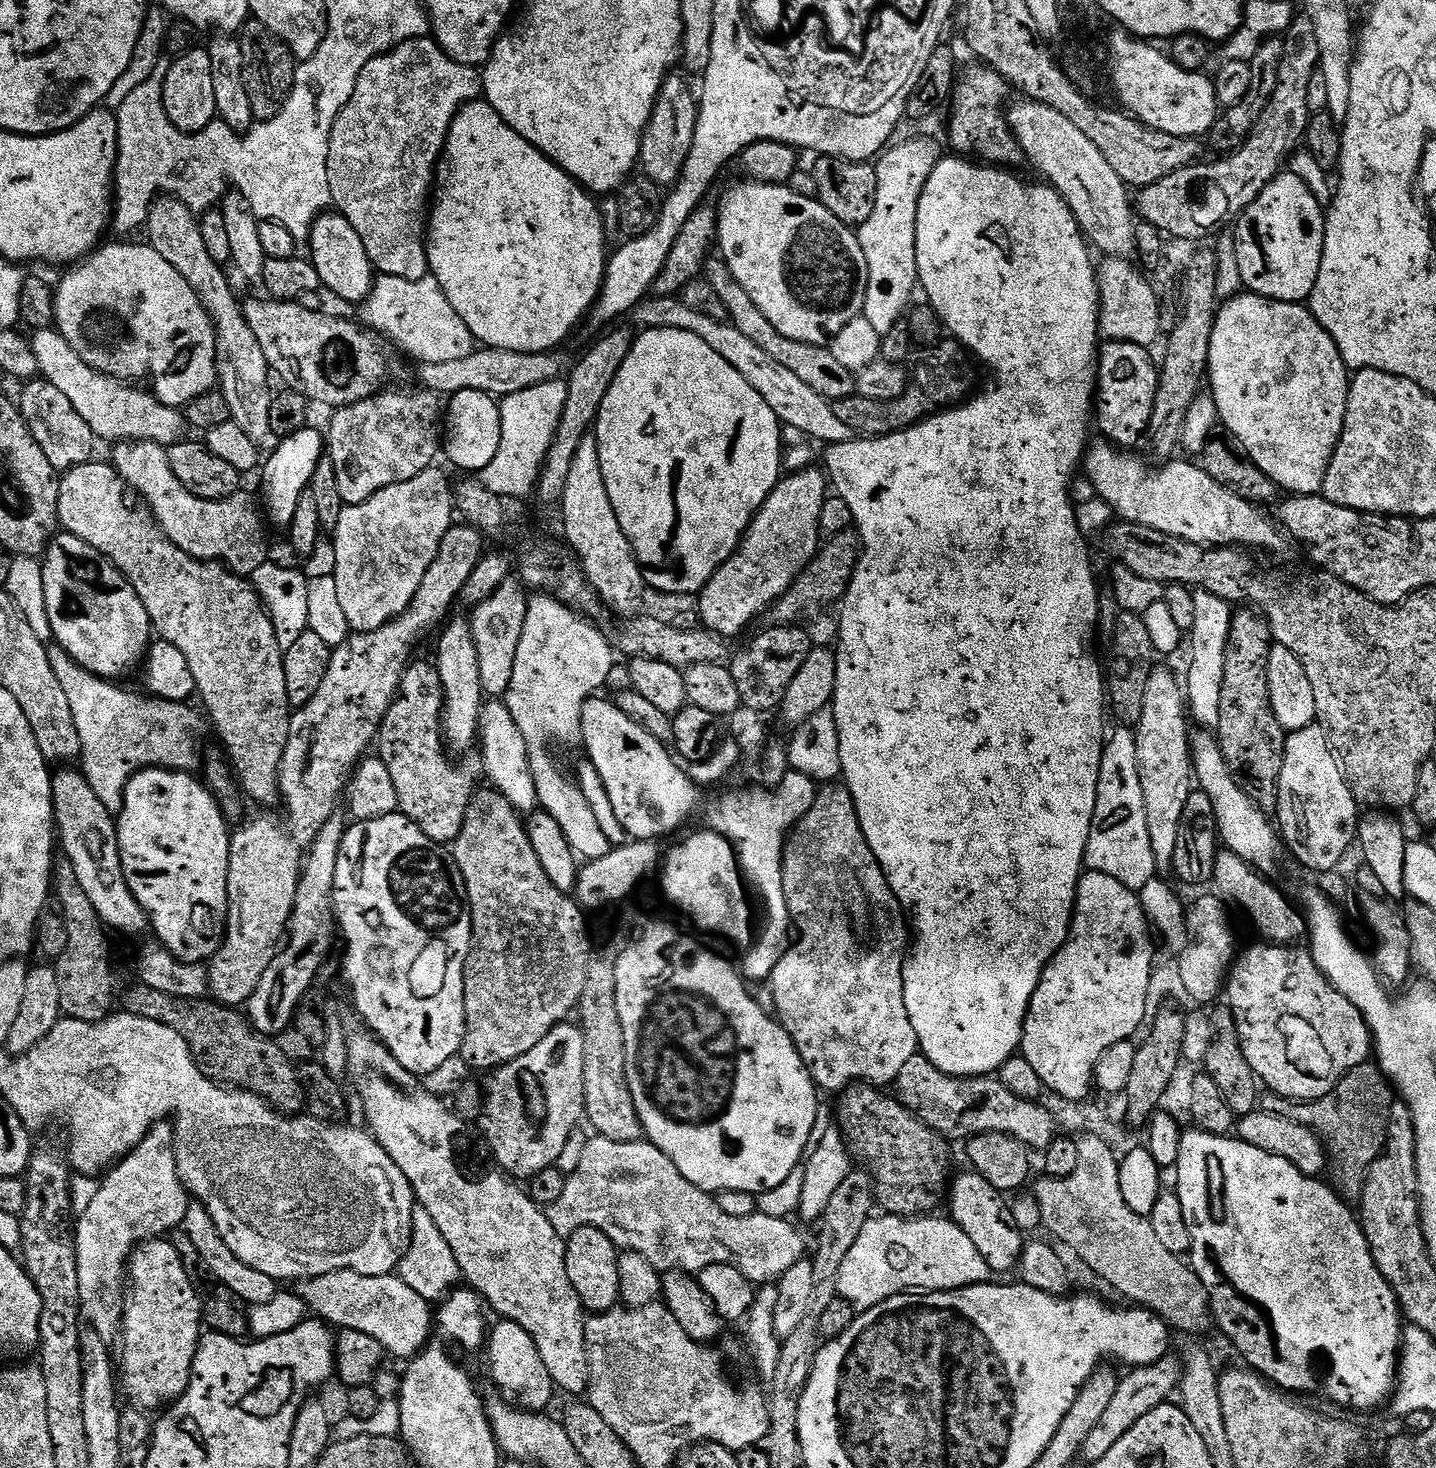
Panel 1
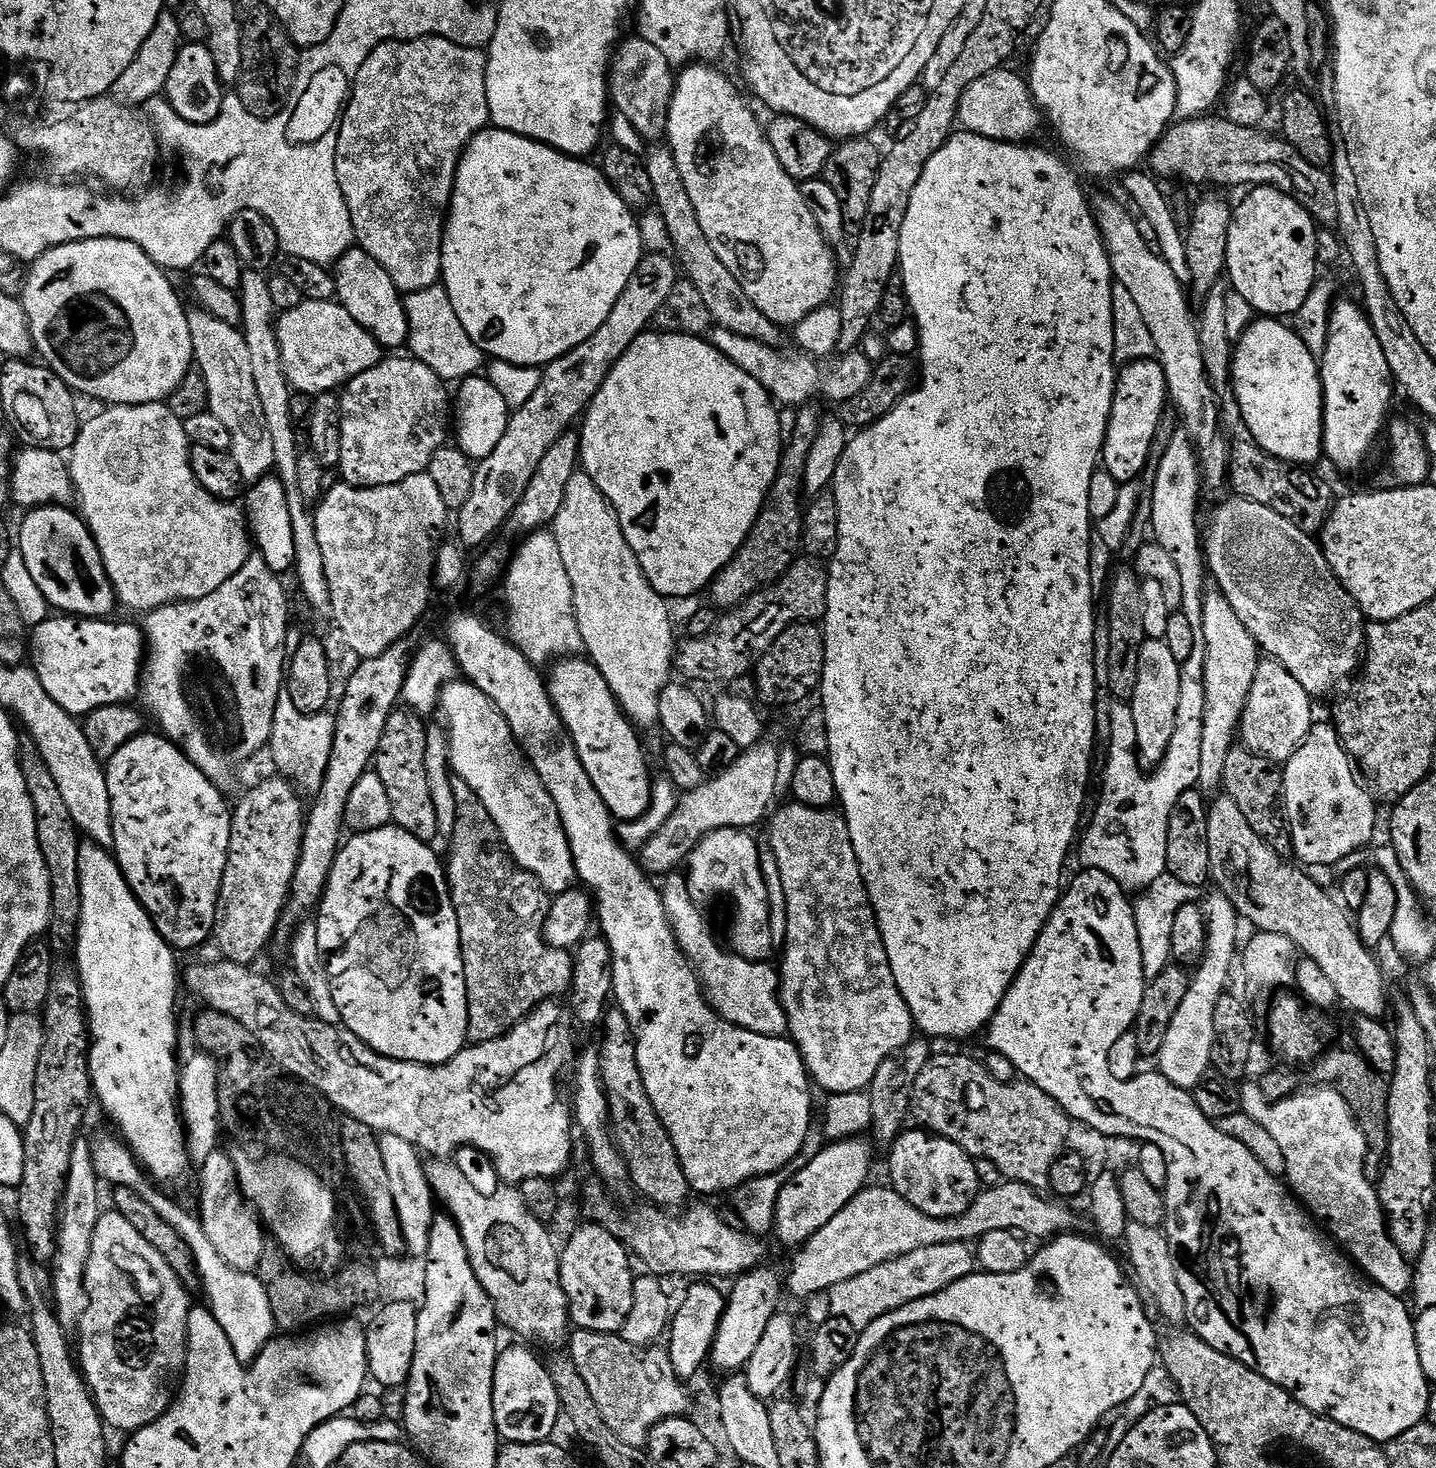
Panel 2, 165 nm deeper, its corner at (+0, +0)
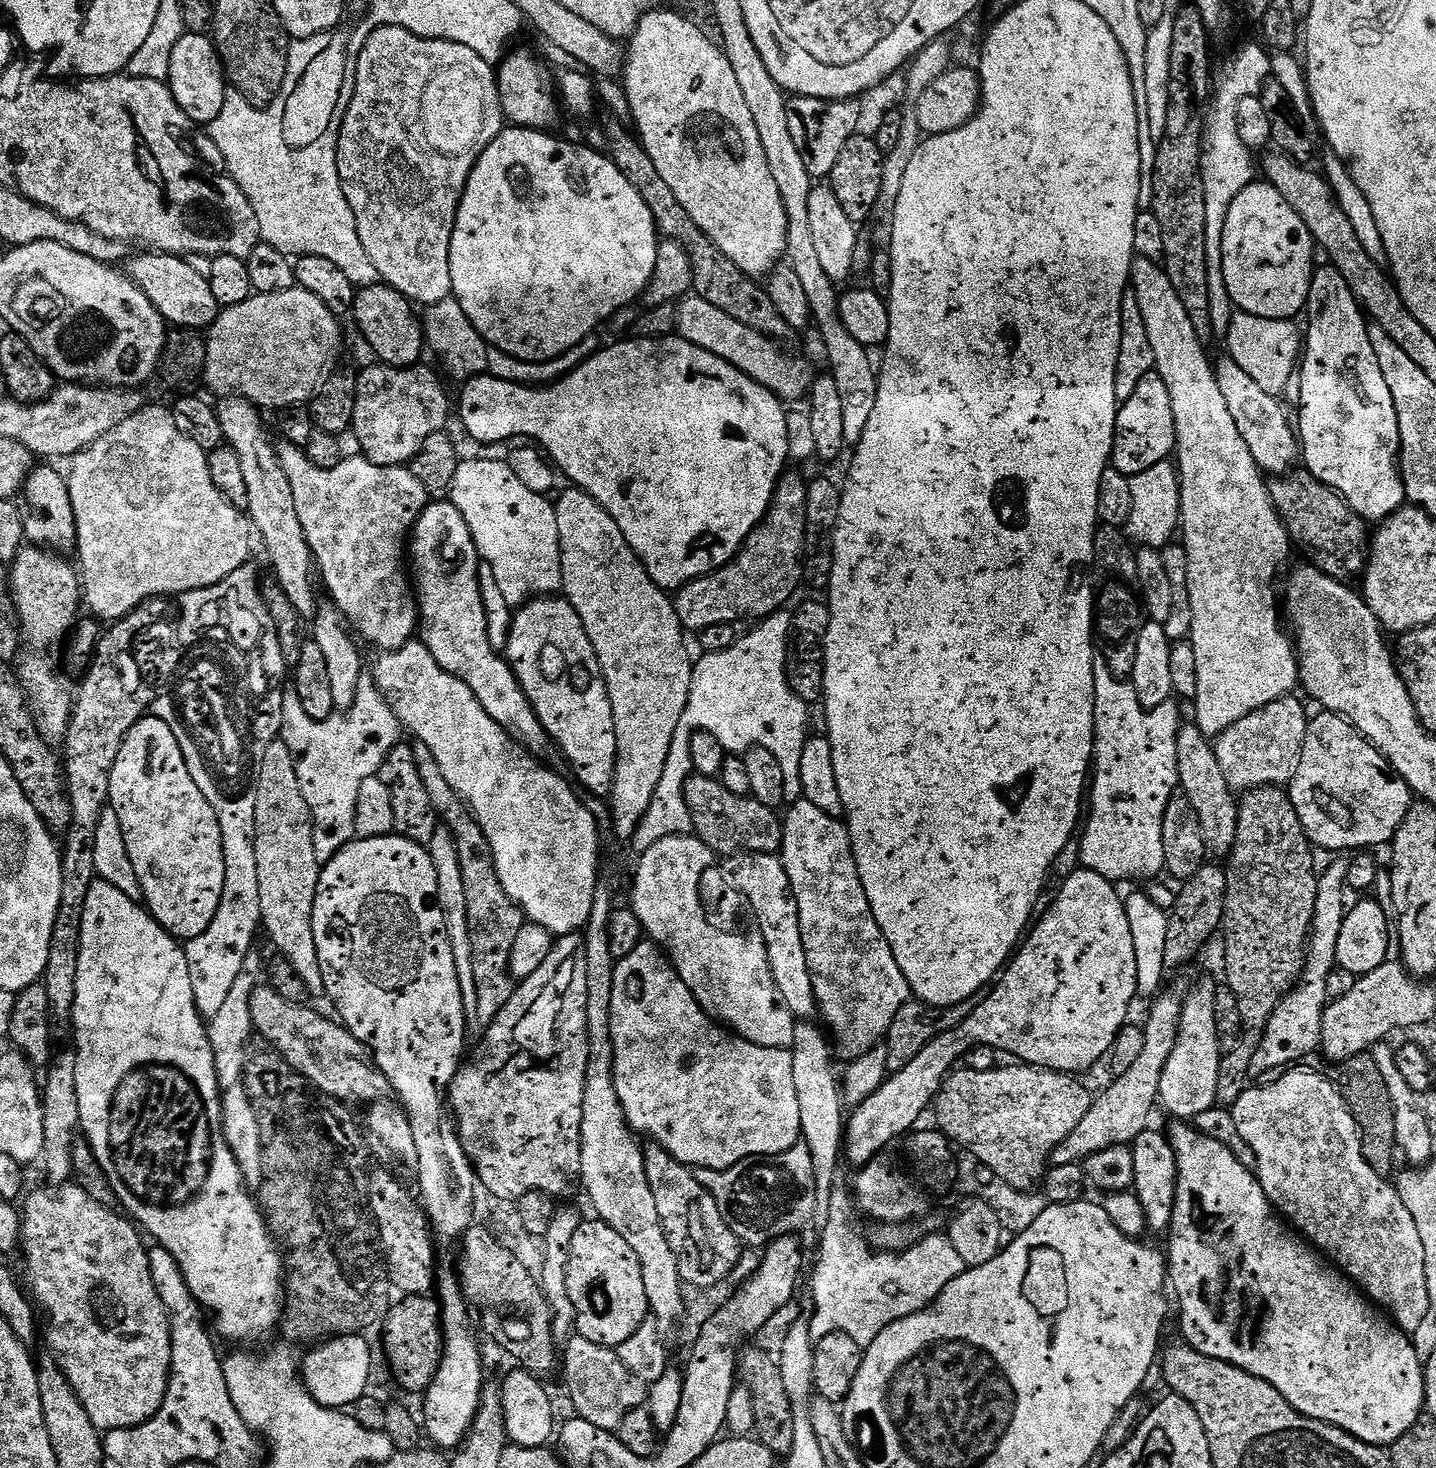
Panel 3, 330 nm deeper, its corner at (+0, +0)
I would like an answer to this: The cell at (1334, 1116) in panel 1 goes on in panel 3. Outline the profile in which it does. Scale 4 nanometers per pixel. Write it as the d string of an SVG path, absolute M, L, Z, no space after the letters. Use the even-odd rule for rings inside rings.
M1369 1054L1355 1056L1345 1060L1339 1065L1337 1076L1334 1076L1340 1093L1344 1095L1346 1106L1354 1118L1354 1122L1360 1127L1360 1141L1362 1142L1362 1154L1366 1162L1370 1162L1370 1170L1374 1174L1388 1178L1393 1175L1392 1163L1398 1160L1398 1149L1395 1140L1395 1110L1391 1105L1390 1093L1386 1088L1385 1079L1377 1069L1374 1058Z

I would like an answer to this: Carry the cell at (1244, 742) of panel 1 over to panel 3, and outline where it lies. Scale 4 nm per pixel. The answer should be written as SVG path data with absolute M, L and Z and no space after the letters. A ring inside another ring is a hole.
M1271 784L1270 786L1262 786L1261 788L1251 788L1248 792L1243 793L1238 800L1240 809L1238 810L1238 834L1232 843L1232 851L1226 860L1226 898L1224 899L1224 922L1222 925L1222 937L1224 936L1224 976L1226 986L1230 990L1234 990L1234 998L1238 998L1238 1014L1240 1015L1240 1027L1242 1035L1235 1048L1231 1049L1227 1054L1221 1055L1221 1065L1218 1067L1218 1086L1217 1100L1219 1107L1231 1109L1232 1105L1238 1102L1238 1098L1242 1098L1244 1089L1249 1083L1249 1070L1251 1058L1259 1047L1270 1022L1270 1016L1274 1014L1278 1006L1284 1000L1285 996L1292 991L1300 981L1300 976L1304 973L1304 964L1308 954L1308 946L1312 924L1316 918L1315 899L1318 896L1318 868L1312 865L1313 845L1310 843L1307 834L1304 832L1302 822L1298 818L1298 814L1292 805L1292 797L1283 787Z

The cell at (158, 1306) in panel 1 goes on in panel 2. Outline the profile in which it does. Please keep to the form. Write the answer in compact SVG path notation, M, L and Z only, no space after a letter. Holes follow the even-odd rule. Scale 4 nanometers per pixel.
M114 1210L105 1211L94 1230L90 1258L86 1266L84 1289L88 1295L88 1305L78 1325L78 1337L80 1336L78 1363L84 1374L84 1381L88 1384L88 1390L92 1393L92 1399L95 1400L96 1408L100 1412L100 1417L104 1419L105 1425L109 1429L117 1428L118 1431L124 1432L123 1434L134 1433L140 1428L150 1426L158 1418L162 1418L164 1411L172 1404L174 1393L181 1383L184 1375L184 1363L188 1360L189 1289L185 1288L183 1282L174 1274L174 1270L168 1265L166 1258L162 1258L162 1254L158 1254L158 1250L154 1250L154 1246L150 1246L150 1242L146 1242L146 1238L142 1238L142 1234L138 1234L138 1230L134 1230L134 1226L130 1226L130 1222L126 1222L126 1218L122 1218L122 1214L118 1214Z

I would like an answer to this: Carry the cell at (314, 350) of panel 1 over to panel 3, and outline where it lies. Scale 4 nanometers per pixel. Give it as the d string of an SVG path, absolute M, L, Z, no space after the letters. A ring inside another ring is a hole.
M144 250L141 253L141 256L133 255L127 261L126 274L138 286L138 290L142 290L142 294L146 294L146 298L150 298L150 302L154 302L154 310L158 310L158 314L162 314L165 324L176 330L211 329L222 309L218 298L214 298L214 290L210 290L208 277L198 274L198 270L194 270L192 260L183 256L171 256L168 252L155 250Z

